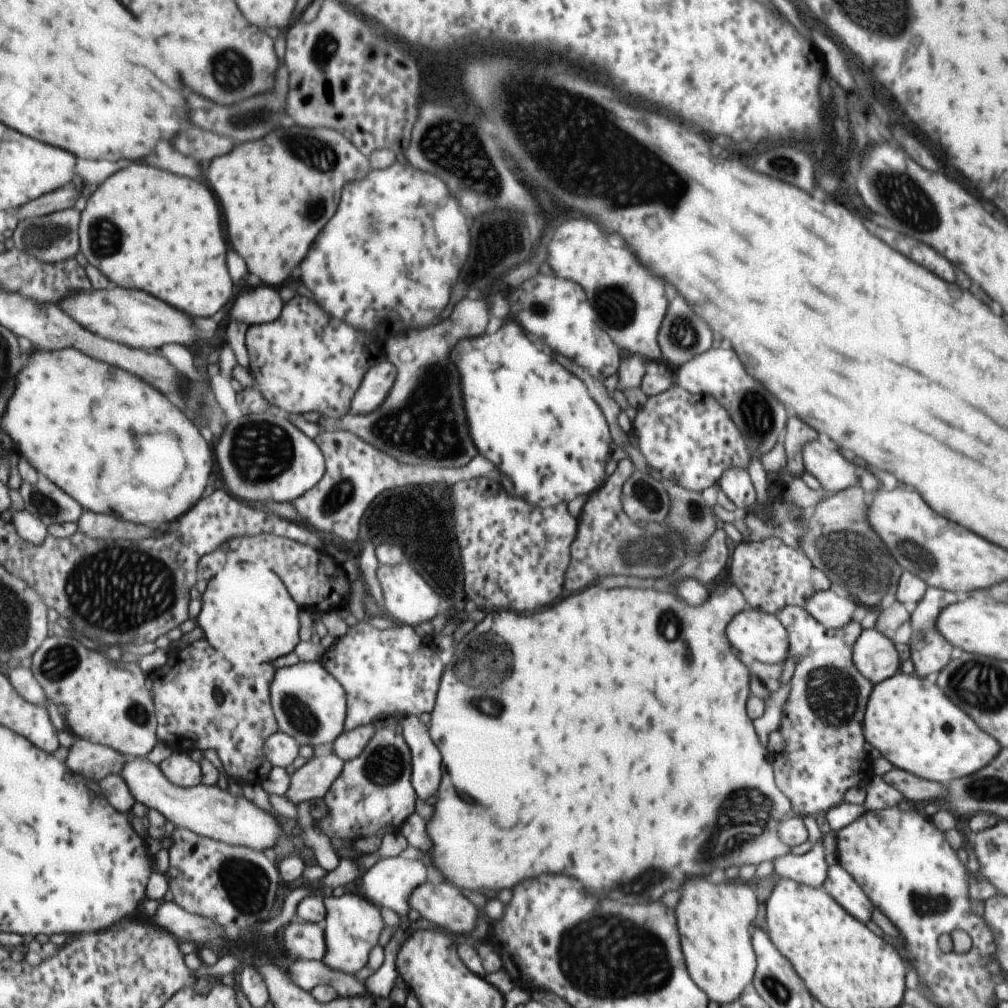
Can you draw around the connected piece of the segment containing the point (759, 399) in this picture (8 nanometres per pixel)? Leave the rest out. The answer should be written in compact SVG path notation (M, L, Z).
M711 348L691 358L691 362L687 362L685 366L681 366L677 372L673 373L673 382L683 387L683 390L690 391L691 394L699 394L700 397L703 394L709 394L720 407L723 407L724 411L727 411L727 414L730 414L731 422L738 426L739 434L746 439L746 445L753 452L750 462L747 462L746 471L754 486L755 500L761 508L766 508L765 504L768 500L766 493L770 484L761 468L759 458L784 438L787 418L785 418L783 404L777 398L773 398L755 378L751 378L745 372L743 364L739 362L737 354L731 348L727 350Z

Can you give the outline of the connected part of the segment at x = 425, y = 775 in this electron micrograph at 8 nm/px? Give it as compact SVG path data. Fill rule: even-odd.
M410 715L400 718L401 734L406 739L406 745L410 749L410 782L413 784L415 794L421 800L435 794L441 770L439 770L439 752L435 744L429 740L428 728L418 718Z

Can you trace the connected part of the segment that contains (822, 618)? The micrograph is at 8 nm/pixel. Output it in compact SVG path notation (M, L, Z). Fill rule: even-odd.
M832 591L814 592L803 608L826 629L843 628L849 624L859 604L852 597L839 597Z

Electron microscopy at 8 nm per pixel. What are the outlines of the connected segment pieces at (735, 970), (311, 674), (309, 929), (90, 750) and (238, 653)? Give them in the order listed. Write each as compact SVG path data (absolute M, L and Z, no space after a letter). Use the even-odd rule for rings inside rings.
M691 876L683 884L681 898L675 906L678 914L677 932L687 954L687 970L699 982L699 990L718 1006L731 1005L742 996L753 978L756 960L751 950L751 920L757 914L755 894L747 884L719 882L711 884L707 876Z
M303 662L291 666L285 666L281 669L277 669L275 674L275 680L271 682L271 706L274 706L275 716L278 718L279 728L281 731L286 732L296 738L301 746L311 746L313 748L321 748L322 744L333 744L339 737L345 733L346 730L346 718L349 716L349 695L347 694L346 687L339 682L338 678L326 669L326 666L320 662Z
M307 921L289 923L284 932L284 946L289 960L322 961L327 956L324 927Z
M76 737L66 763L71 770L99 782L110 774L120 775L129 759L110 746Z
M239 562L233 570L227 568L223 574L211 580L205 596L201 596L201 610L196 618L205 638L231 662L243 662L245 666L259 666L261 662L274 663L277 658L291 654L302 639L301 607L290 593L283 579L269 567L258 563Z

